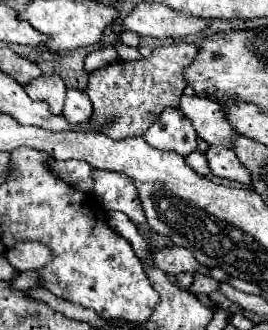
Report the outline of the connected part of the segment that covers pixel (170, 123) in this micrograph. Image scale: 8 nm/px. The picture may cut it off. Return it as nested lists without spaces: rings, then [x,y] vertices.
[[[163,109],[141,137],[151,147],[175,151],[181,157],[187,157],[197,149],[197,131],[193,129],[193,123],[189,123],[189,117],[179,109]]]

